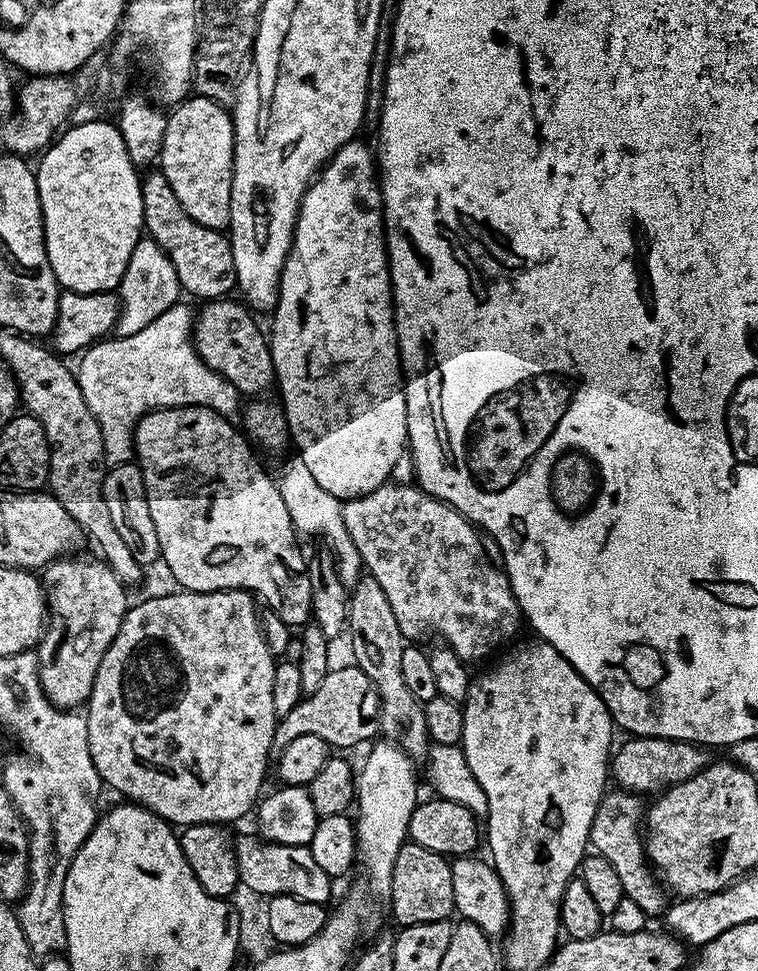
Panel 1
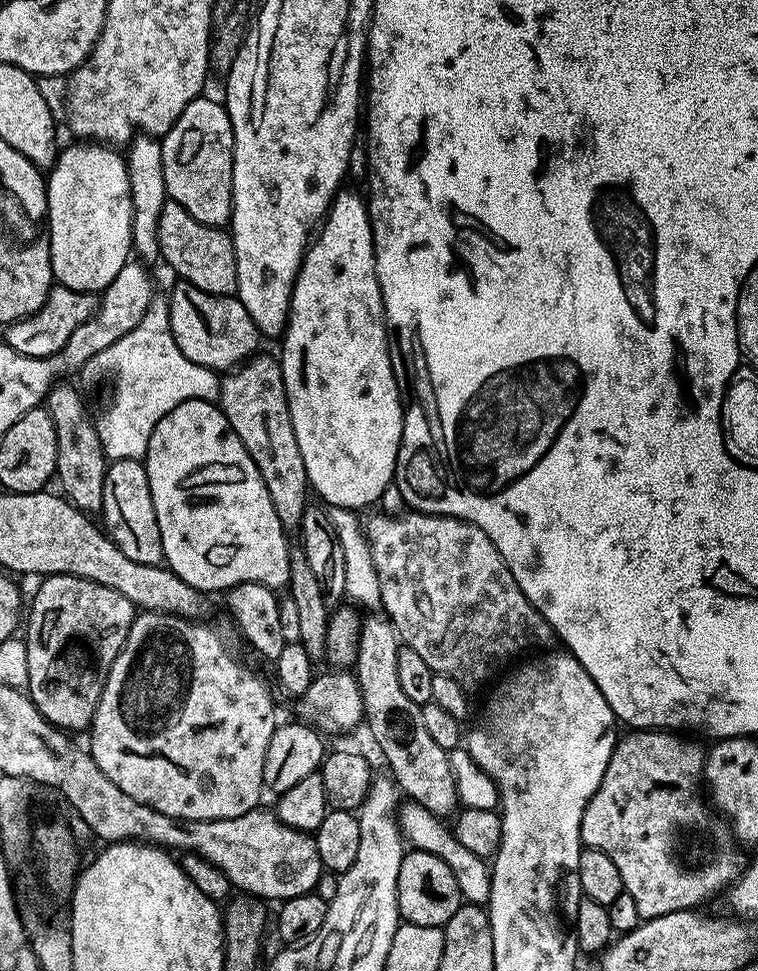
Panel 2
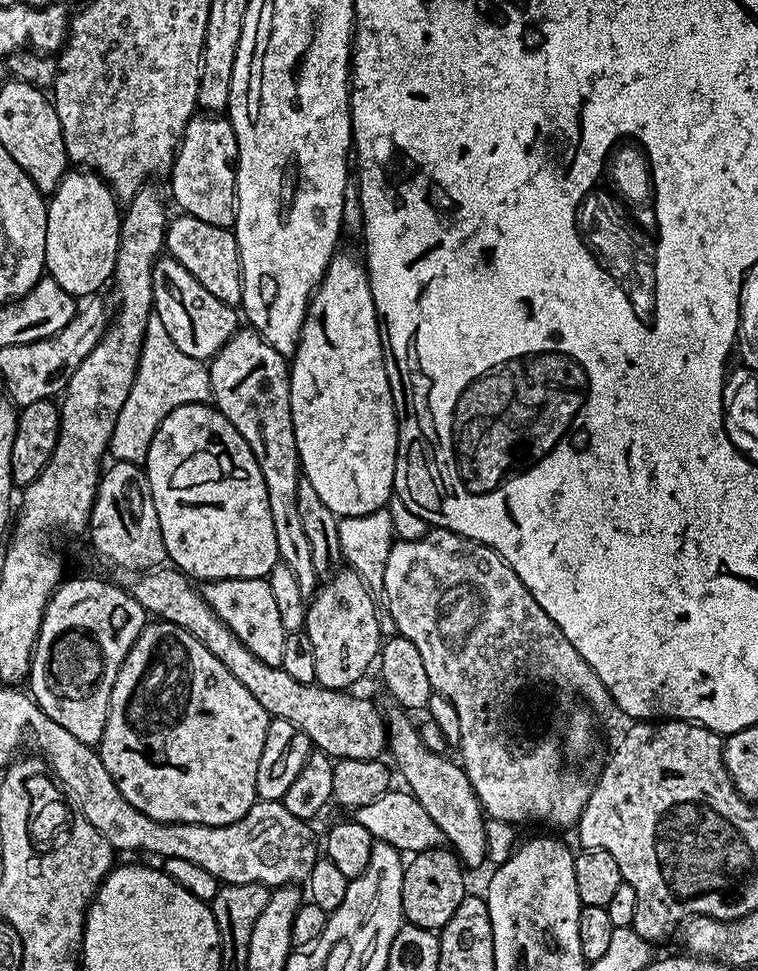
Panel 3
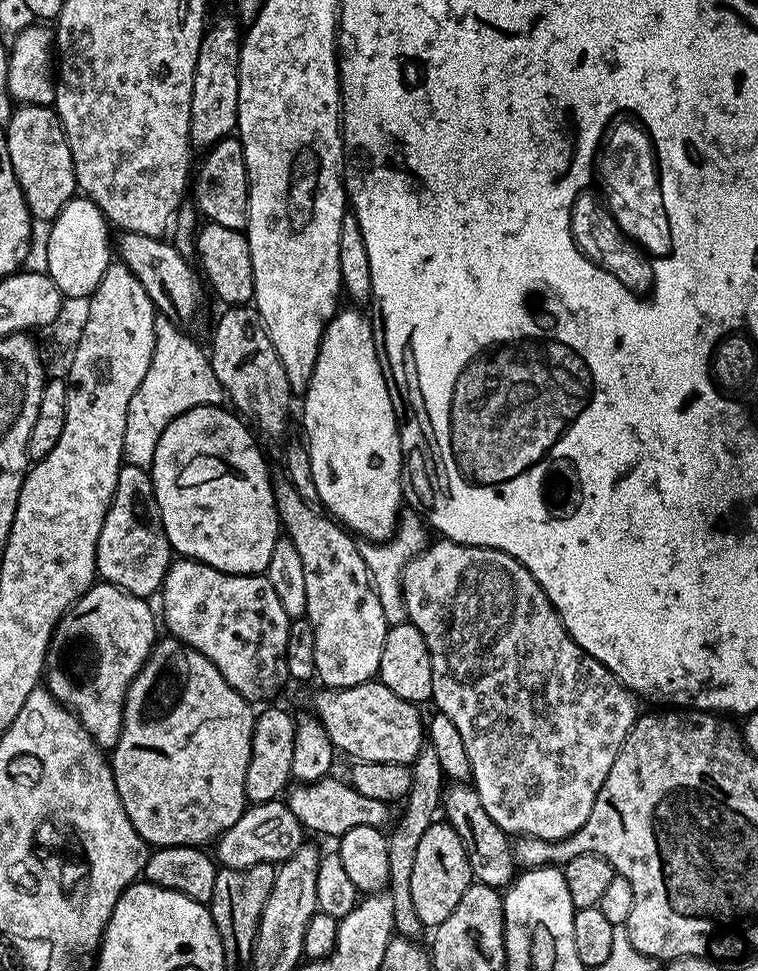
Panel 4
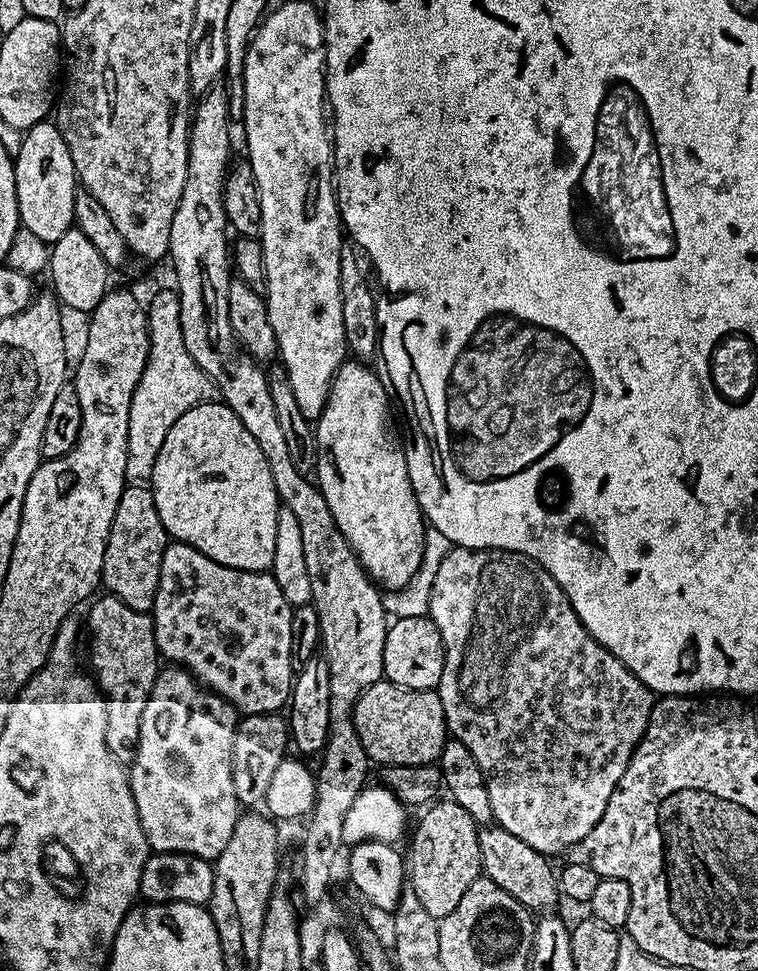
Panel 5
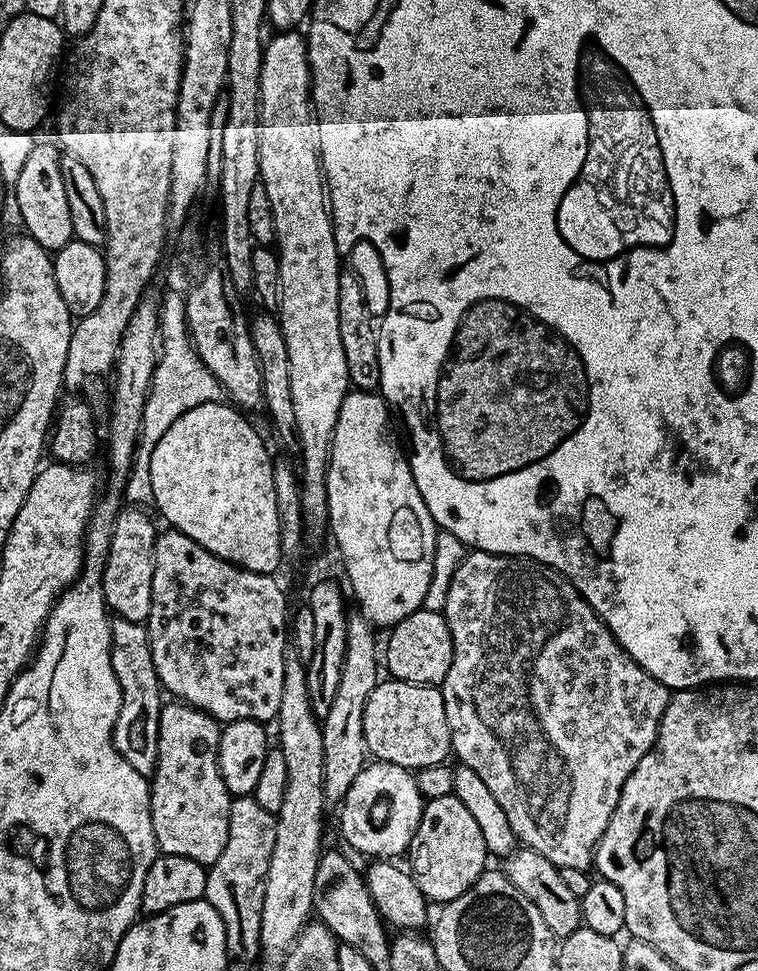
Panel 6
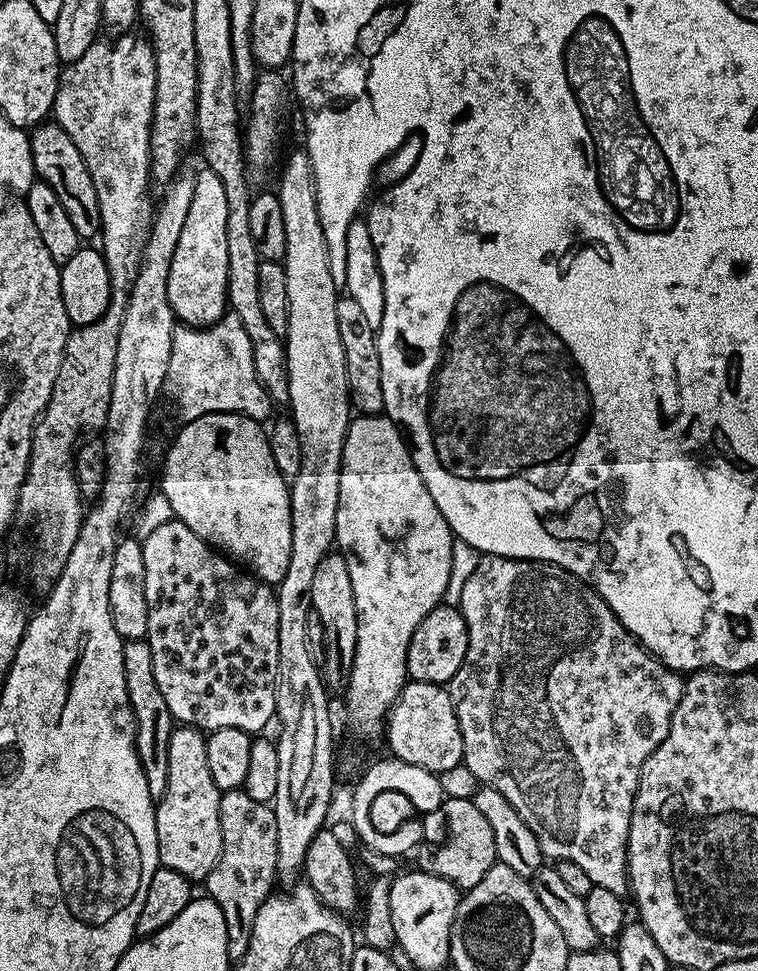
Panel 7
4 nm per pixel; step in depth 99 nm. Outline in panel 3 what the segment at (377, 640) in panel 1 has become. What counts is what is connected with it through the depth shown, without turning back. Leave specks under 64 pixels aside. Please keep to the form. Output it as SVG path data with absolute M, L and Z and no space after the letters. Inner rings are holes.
M391 706L392 708L385 707L383 709L384 713L384 722L388 729L388 743L386 745L387 751L390 753L392 751L392 760L391 763L394 765L396 763L395 771L398 773L400 771L400 776L402 779L405 780L407 791L411 792L412 797L415 798L418 802L422 802L422 810L426 810L426 814L430 814L430 818L434 818L435 824L438 826L438 830L442 830L442 834L444 835L445 841L450 845L451 851L456 853L456 859L460 861L461 865L465 869L471 870L471 868L480 868L485 867L487 858L488 858L488 851L486 850L486 817L484 815L484 809L480 807L480 803L478 802L478 798L474 794L474 790L470 786L470 782L466 778L466 774L464 773L463 767L455 759L447 760L449 757L447 755L438 753L438 752L431 752L430 750L426 750L426 746L422 742L422 738L420 737L420 729L418 727L417 721L414 719L411 720L409 713L405 711L405 709L399 706Z

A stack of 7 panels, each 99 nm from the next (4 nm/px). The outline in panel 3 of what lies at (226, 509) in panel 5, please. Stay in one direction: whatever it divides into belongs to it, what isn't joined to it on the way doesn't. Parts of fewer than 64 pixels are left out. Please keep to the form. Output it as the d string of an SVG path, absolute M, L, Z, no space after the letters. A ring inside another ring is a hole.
M205 402L170 410L152 436L146 471L168 560L185 576L196 582L267 577L280 555L274 538L274 518L270 518L270 498L266 498L266 482L262 482L262 470L258 470L250 446L246 446L246 438L234 430L218 409Z

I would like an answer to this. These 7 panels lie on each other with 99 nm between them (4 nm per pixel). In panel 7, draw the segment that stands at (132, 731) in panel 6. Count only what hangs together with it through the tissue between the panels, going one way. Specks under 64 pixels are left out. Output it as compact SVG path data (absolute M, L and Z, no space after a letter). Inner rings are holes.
M147 639L129 640L125 643L124 673L126 690L130 694L130 706L136 716L136 753L142 762L150 794L159 798L166 790L166 776L170 774L170 734L174 721L170 706L166 706L166 698L162 698L162 690L158 690L158 682L154 679L154 657L150 655Z

